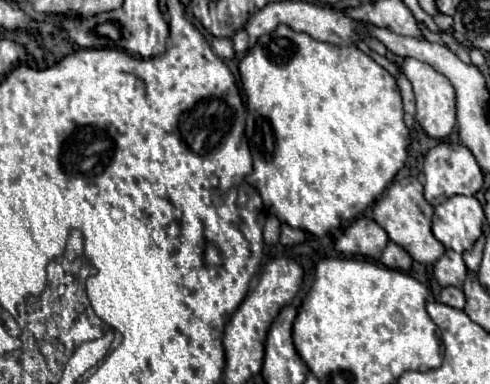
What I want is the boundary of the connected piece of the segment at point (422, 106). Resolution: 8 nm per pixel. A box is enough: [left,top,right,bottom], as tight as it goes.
[402,58,456,138]

